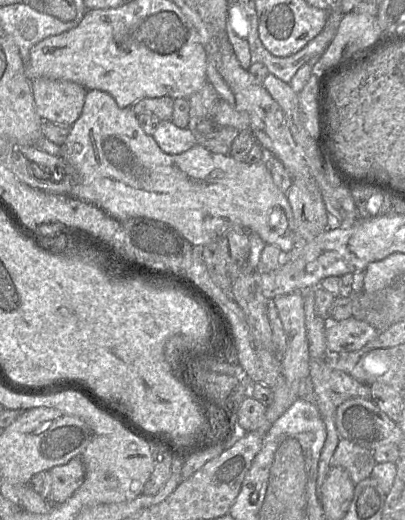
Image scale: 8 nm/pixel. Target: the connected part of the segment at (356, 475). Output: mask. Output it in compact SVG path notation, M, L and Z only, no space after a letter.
M342 438L331 458L331 466L346 469L354 484L370 477L375 465L371 450Z

